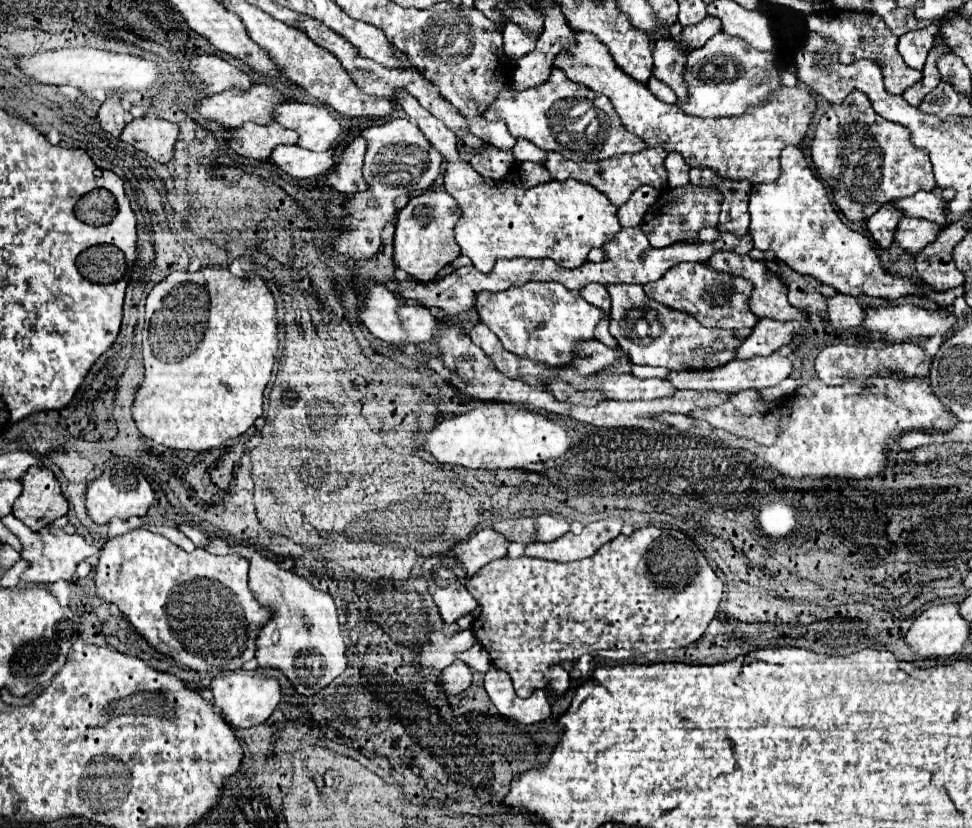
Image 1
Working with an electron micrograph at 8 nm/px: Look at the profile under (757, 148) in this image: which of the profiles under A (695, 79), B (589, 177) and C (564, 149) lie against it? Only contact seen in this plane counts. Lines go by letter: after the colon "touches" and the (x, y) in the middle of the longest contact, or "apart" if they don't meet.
A: touches (728, 116)
B: touches (660, 147)
C: touches (609, 100)

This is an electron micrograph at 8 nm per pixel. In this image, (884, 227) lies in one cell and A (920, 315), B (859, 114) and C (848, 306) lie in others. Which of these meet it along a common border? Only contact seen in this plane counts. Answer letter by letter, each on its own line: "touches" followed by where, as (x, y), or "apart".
A: apart
B: touches (877, 210)
C: apart

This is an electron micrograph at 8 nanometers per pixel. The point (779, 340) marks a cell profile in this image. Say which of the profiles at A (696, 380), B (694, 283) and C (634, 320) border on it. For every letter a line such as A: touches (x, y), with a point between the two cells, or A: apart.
A: touches (756, 356)
B: touches (754, 326)
C: touches (739, 346)

